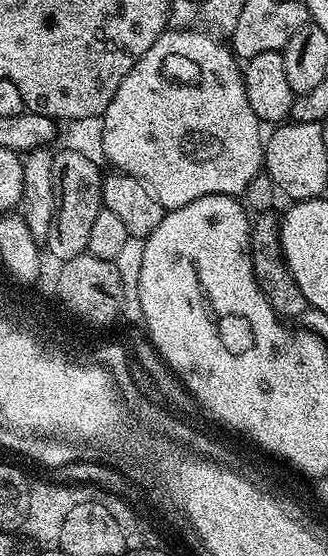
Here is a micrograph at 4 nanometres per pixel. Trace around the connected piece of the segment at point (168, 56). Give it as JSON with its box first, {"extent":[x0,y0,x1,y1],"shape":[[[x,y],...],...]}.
{"extent":[100,28,264,211],"shape":[[[167,28],[128,71],[100,118],[102,149],[114,164],[111,166],[145,183],[167,211],[208,195],[237,198],[264,169],[263,126],[248,103],[240,62],[225,40],[217,41],[210,33]]]}

